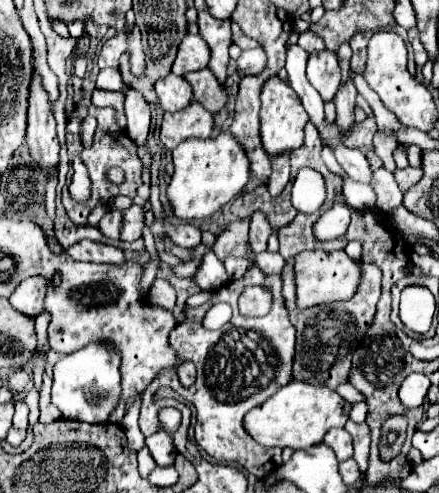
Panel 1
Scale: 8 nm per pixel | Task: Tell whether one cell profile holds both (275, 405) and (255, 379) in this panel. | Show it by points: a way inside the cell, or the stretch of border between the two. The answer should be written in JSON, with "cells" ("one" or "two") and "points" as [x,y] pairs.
{"cells":"two","points":[[282,449],[278,447],[268,448],[258,444],[246,432],[244,416],[252,408],[263,404],[270,396],[273,396],[293,379]]}

